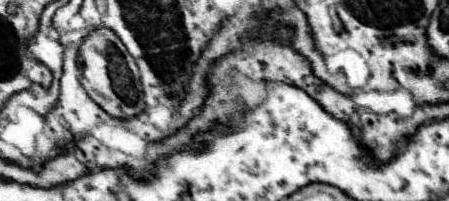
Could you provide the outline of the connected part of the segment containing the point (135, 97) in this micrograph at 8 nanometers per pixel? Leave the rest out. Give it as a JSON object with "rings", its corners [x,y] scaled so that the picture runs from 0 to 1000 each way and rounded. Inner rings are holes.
{"rings":[[[238,144],[203,154],[176,244],[171,323],[180,353],[176,403],[185,443],[243,582],[287,592],[323,552],[323,493],[318,493],[318,433],[314,433],[305,313],[252,154]]]}

